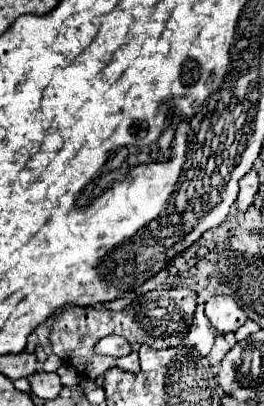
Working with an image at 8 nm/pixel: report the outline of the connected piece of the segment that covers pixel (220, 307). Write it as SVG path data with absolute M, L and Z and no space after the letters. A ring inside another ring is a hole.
M225 295L211 297L205 303L205 315L209 317L211 325L223 335L229 331L237 331L247 321L247 315L233 301L233 297L225 297Z

